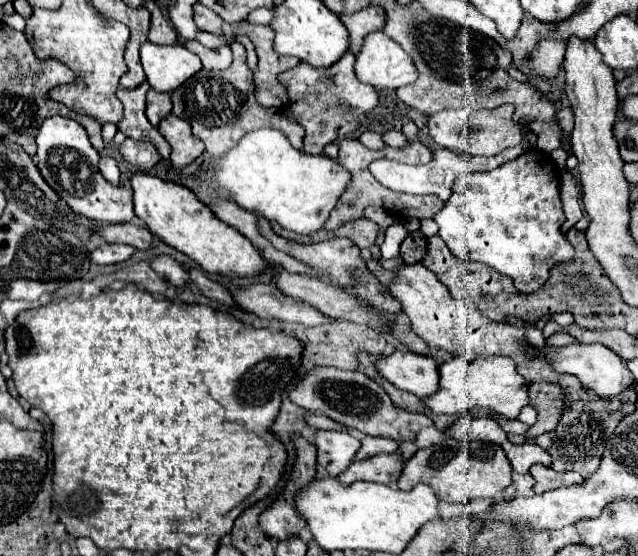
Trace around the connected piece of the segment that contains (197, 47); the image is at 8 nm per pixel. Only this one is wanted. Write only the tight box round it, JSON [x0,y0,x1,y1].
[185,40,231,70]

